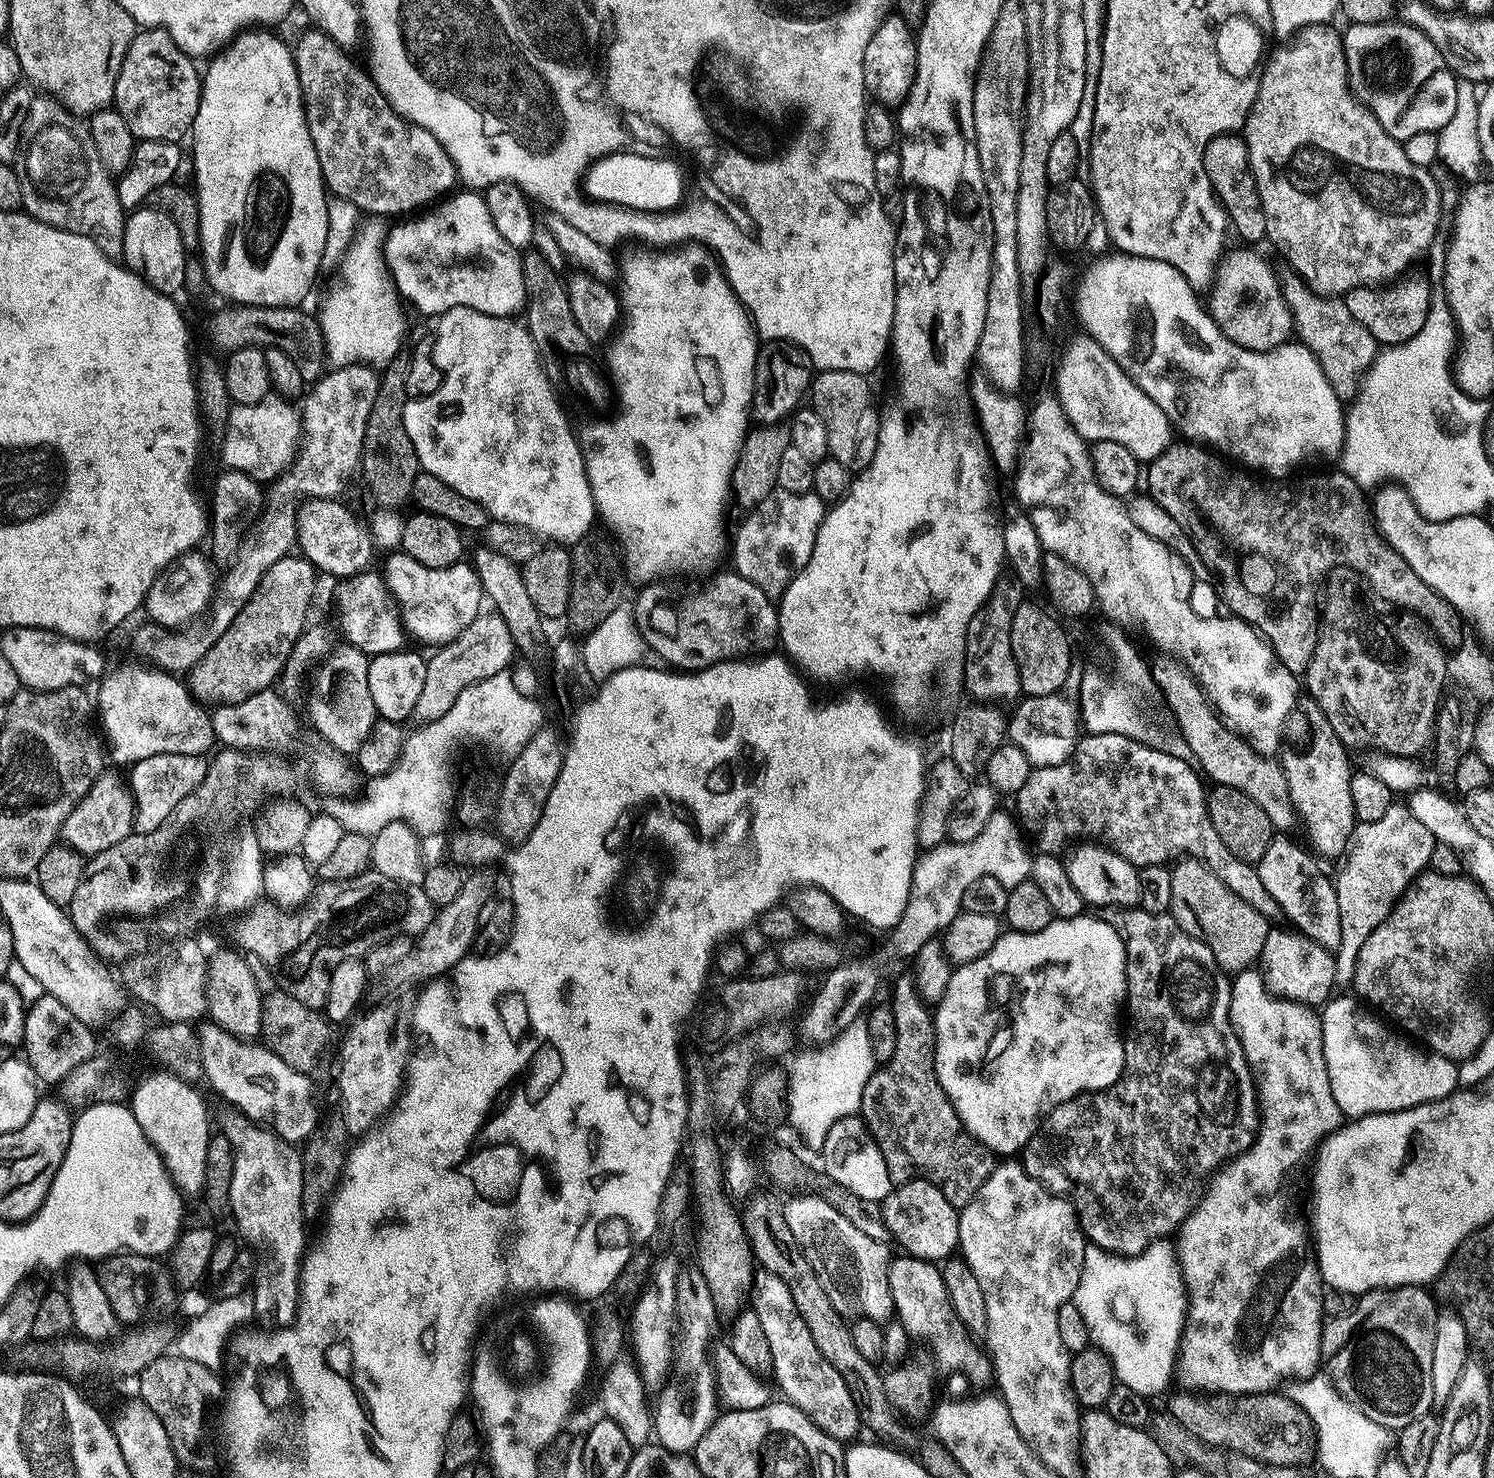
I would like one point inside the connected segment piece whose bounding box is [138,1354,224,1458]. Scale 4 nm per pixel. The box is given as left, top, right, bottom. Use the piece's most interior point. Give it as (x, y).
(178, 1390)

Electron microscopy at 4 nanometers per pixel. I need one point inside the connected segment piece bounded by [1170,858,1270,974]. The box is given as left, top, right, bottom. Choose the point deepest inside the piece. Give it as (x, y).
(1203, 905)

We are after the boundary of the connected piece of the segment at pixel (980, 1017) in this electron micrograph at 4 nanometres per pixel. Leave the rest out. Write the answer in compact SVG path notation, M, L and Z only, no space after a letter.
M1081 914L1062 920L1053 918L1046 930L1037 932L1005 931L986 954L974 958L974 962L959 965L948 979L944 996L934 1008L936 1022L936 1077L942 1090L952 1100L958 1118L975 1140L982 1142L1000 1158L1012 1158L1023 1153L1035 1132L1040 1131L1045 1116L1062 1102L1083 1096L1085 1092L1101 1092L1118 1078L1124 1069L1124 1036L1122 1035L1122 1009L1128 995L1126 974L1126 950L1118 930L1100 919L1099 915Z

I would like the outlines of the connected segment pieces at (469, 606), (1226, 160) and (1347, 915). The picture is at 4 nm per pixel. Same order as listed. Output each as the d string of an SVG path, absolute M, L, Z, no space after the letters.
M393 551L388 565L382 568L384 583L388 586L389 597L398 609L400 623L405 633L424 644L443 646L456 640L470 622L479 616L482 609L479 602L484 597L484 588L480 585L479 571L471 563L461 562L445 568L422 566L414 562L405 552Z
M1229 134L1227 136L1216 136L1206 146L1204 151L1204 169L1212 183L1212 191L1216 193L1216 199L1219 200L1221 208L1224 209L1225 215L1228 216L1228 223L1241 236L1241 241L1256 242L1252 240L1265 239L1268 236L1268 227L1266 226L1266 218L1262 210L1262 202L1258 198L1258 186L1256 179L1252 173L1250 166L1250 158L1248 157L1248 147L1244 141L1243 135Z
M1400 802L1393 803L1392 808L1378 818L1378 822L1357 823L1354 843L1347 853L1348 862L1341 870L1340 877L1334 880L1338 914L1342 918L1342 942L1334 952L1337 981L1351 981L1358 950L1366 946L1366 938L1370 938L1370 934L1374 934L1374 930L1378 930L1381 922L1391 914L1408 885L1431 865L1436 844L1437 840L1430 830L1412 816L1408 806L1400 805Z

